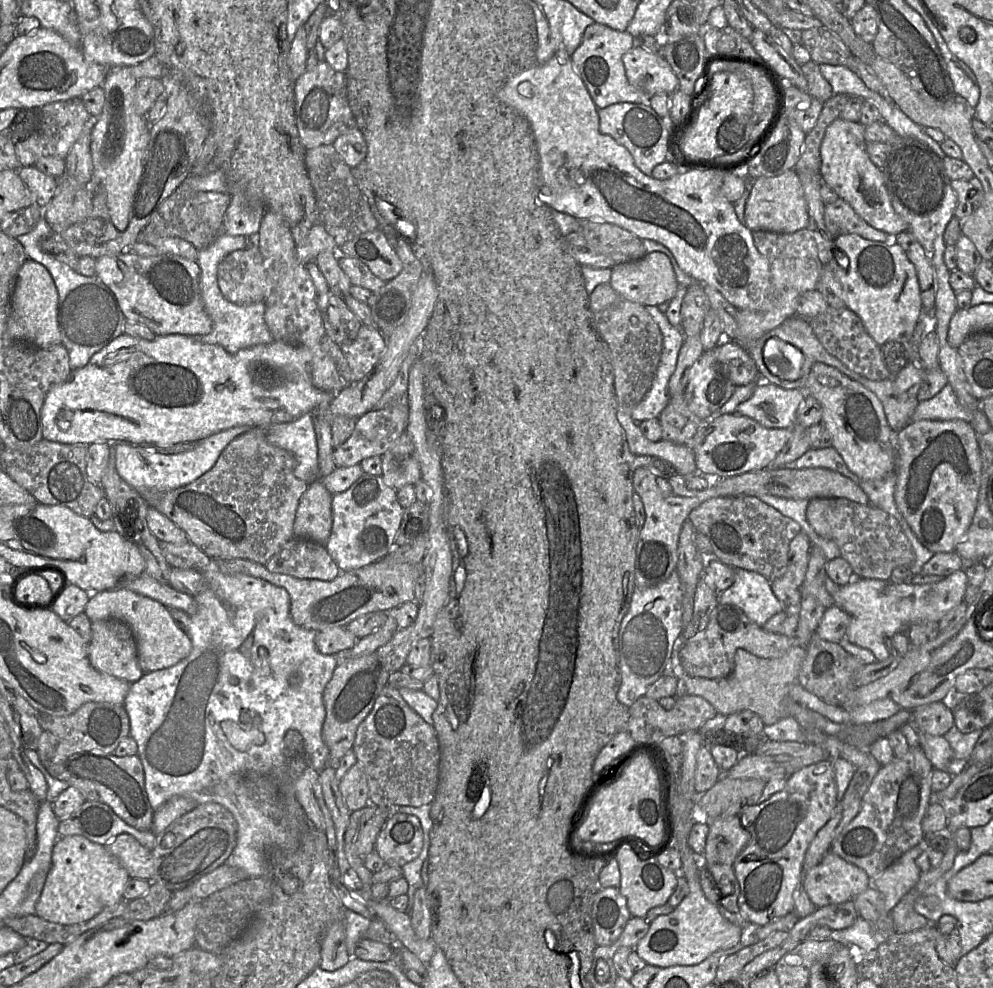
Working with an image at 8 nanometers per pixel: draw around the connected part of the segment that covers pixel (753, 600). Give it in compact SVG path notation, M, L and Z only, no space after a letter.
M735 568L733 584L718 595L719 603L740 608L755 624L763 627L784 606L775 596L771 582L761 574Z

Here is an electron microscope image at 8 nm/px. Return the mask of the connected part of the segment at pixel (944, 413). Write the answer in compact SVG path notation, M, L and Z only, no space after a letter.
M949 383L933 398L919 402L911 417L911 421L957 419L970 422L971 413L959 403Z

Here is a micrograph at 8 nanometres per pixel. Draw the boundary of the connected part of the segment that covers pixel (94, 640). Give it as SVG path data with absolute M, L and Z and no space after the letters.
M117 619L91 622L88 657L96 670L130 684L138 681L145 673L139 666L132 630Z

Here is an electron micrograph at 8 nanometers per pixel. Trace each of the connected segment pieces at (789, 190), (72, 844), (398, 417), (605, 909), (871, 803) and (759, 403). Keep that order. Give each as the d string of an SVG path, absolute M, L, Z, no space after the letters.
M794 169L778 176L757 178L749 193L744 215L745 225L751 231L794 233L807 228L807 204L799 176Z
M80 835L59 837L53 847L51 869L35 905L36 914L59 924L87 921L123 900L129 878L127 871L108 851L107 846Z
M408 396L398 398L382 410L371 410L356 419L352 435L333 450L336 468L350 467L370 457L380 457L406 431L409 419Z
M600 888L594 896L591 909L596 945L614 944L631 917L633 916L627 907L627 900L619 888Z
M920 746L881 766L862 798L858 814L833 840L830 851L876 878L909 849L922 845L921 821L932 802L933 769Z
M763 381L755 387L753 395L740 403L736 413L754 419L767 428L791 428L797 423L798 409L803 402L805 393L801 389L784 389L780 386Z

